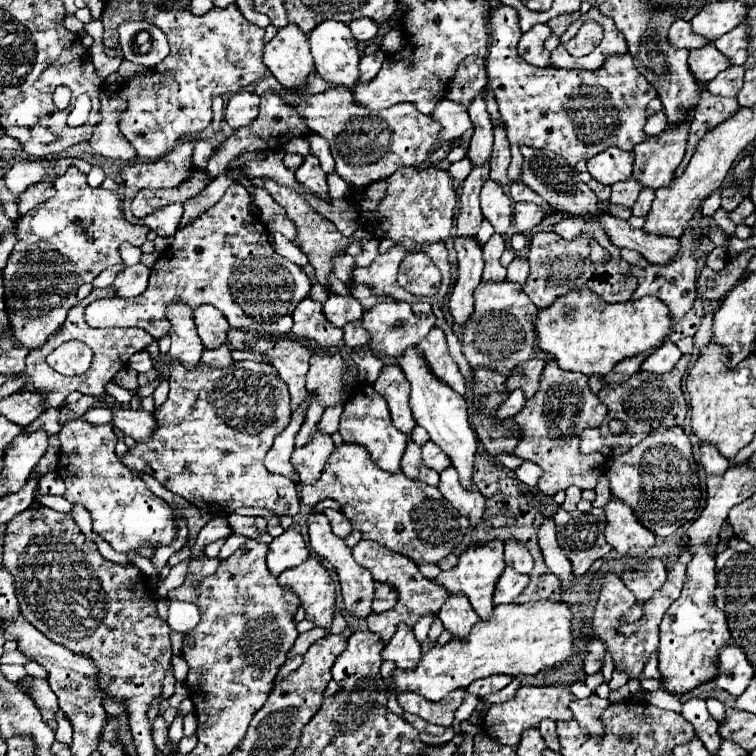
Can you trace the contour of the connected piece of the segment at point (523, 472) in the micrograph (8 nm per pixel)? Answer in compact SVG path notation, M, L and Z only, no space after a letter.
M524 462L518 470L514 470L514 474L516 474L516 478L518 478L520 482L524 482L526 486L536 488L536 486L538 486L538 480L540 480L540 476L542 476L542 468L540 468L538 464L534 464L534 462Z

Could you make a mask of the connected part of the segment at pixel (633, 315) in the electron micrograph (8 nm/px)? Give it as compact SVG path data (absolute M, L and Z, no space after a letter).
M570 290L532 316L538 348L550 354L562 370L586 376L606 376L624 358L656 348L668 336L670 320L670 312L654 296L626 304L608 304L590 290Z

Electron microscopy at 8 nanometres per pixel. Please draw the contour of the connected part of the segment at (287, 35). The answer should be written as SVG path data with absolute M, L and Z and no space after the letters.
M286 26L286 30L278 30L278 34L264 46L264 62L268 70L274 74L274 78L286 90L304 88L308 82L308 76L316 70L314 58L308 46L308 38L302 34L302 30L298 30L298 26Z

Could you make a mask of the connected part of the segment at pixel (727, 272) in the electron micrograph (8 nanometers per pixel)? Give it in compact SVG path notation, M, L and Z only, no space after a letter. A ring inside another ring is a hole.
M748 250L744 254L740 254L736 260L732 260L722 272L712 272L710 268L702 268L698 280L696 280L696 288L698 288L698 294L702 298L708 298L708 300L722 300L736 284L738 280L744 276L746 272L746 266L752 258L754 250ZM708 280L714 282L714 286L708 286Z

